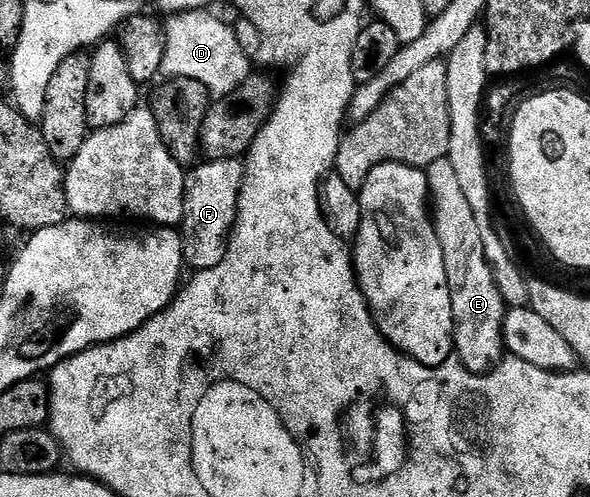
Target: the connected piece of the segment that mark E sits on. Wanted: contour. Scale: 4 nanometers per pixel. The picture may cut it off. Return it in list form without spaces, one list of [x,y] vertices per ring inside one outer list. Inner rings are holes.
[[[451,160],[433,161],[425,168],[427,189],[433,200],[433,218],[437,241],[441,241],[441,253],[445,257],[445,273],[449,293],[453,301],[455,318],[454,354],[474,375],[486,375],[493,367],[499,366],[505,355],[503,345],[503,319],[509,310],[503,301],[499,283],[485,257],[481,245],[481,229],[477,229],[477,217],[457,181]]]

